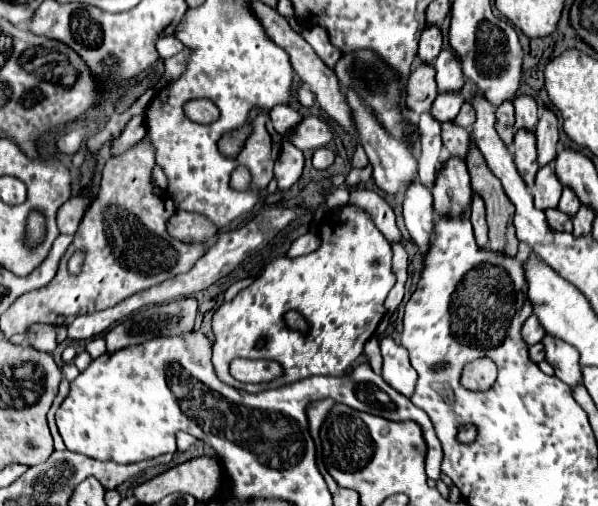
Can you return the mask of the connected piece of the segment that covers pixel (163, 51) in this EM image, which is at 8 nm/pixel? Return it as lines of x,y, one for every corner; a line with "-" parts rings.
163,36
163,38
159,38
159,42
157,42
157,52
159,52
159,56
161,56
163,60
179,54
181,50
183,50
183,44
181,44
175,36

